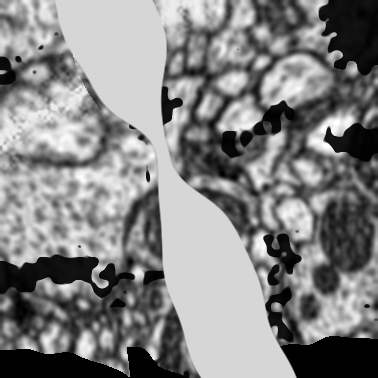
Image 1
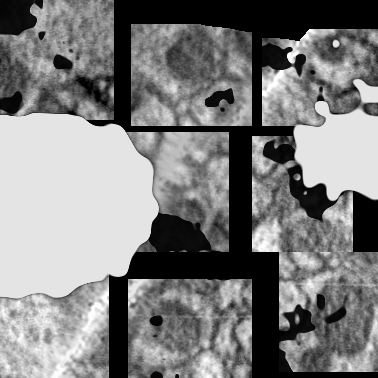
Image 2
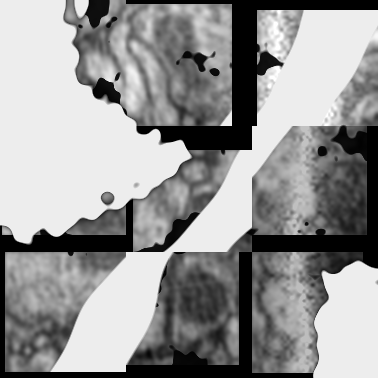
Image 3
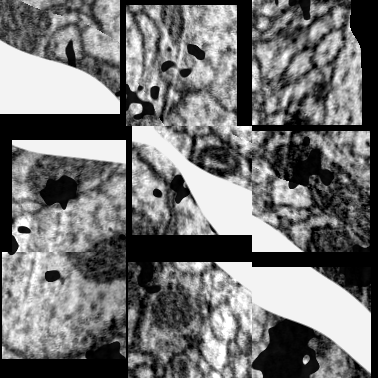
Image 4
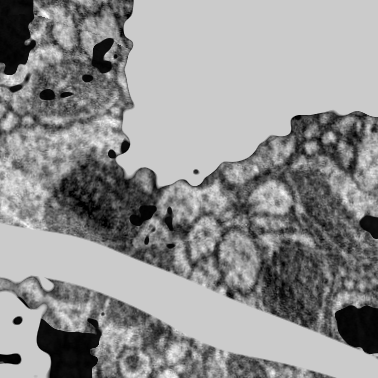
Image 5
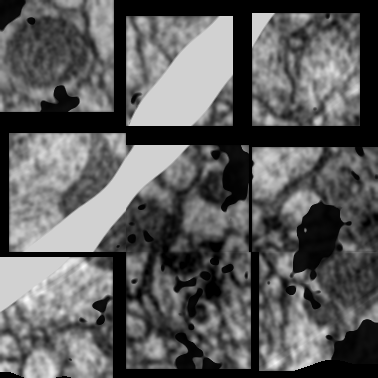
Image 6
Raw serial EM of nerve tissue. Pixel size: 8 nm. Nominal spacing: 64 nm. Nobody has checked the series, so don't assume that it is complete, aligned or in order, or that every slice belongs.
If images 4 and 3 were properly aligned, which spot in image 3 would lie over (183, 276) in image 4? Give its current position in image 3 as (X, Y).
(206, 265)

